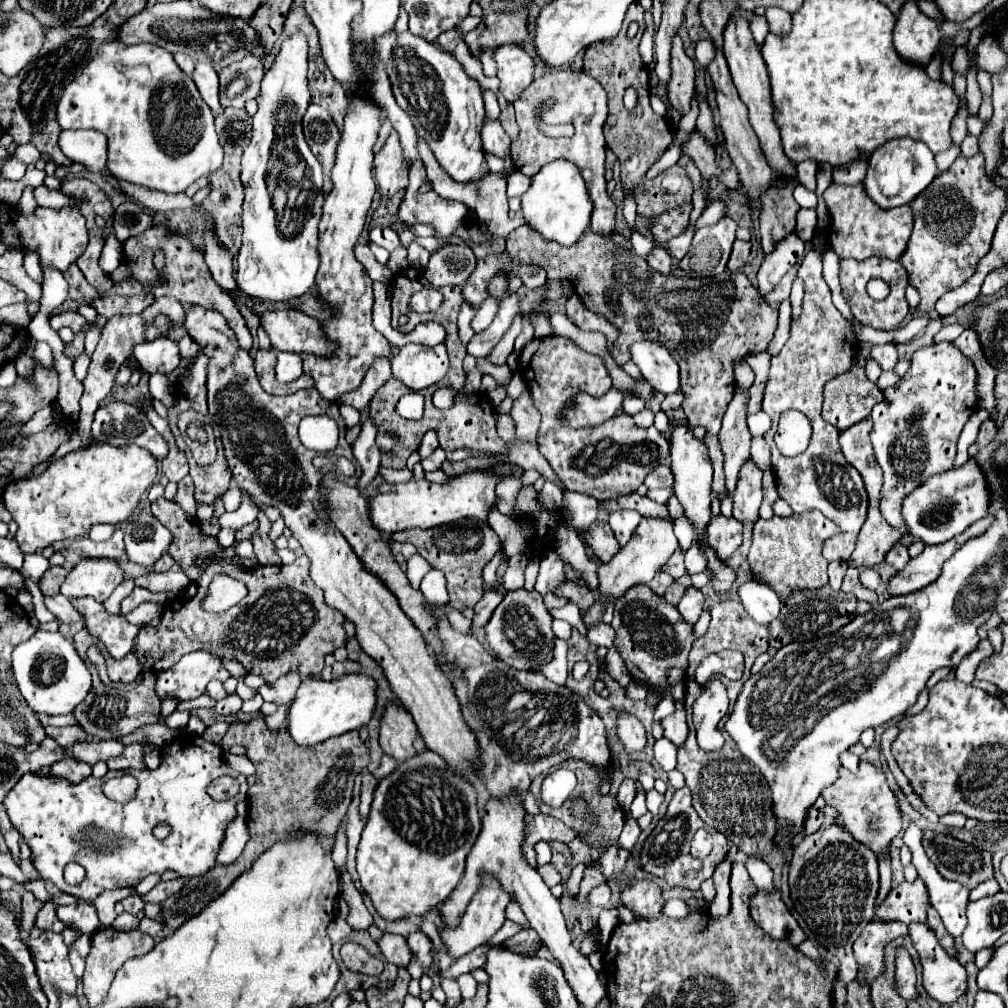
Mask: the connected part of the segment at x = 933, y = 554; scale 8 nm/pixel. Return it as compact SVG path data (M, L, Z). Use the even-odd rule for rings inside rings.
M989 514L983 520L977 520L973 526L969 526L969 530L965 530L965 534L959 534L957 538L953 538L953 542L945 542L945 546L925 546L925 550L917 558L911 558L903 570L895 572L889 578L887 592L891 596L909 594L909 592L921 590L927 584L935 582L941 574L943 562L947 558L951 558L969 538L983 534L983 530L987 530L991 522L993 522L993 516Z

